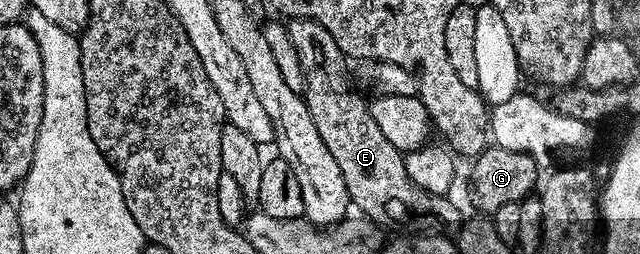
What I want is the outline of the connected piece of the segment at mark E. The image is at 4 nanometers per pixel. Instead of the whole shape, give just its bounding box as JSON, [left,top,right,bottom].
[286,18,464,235]

